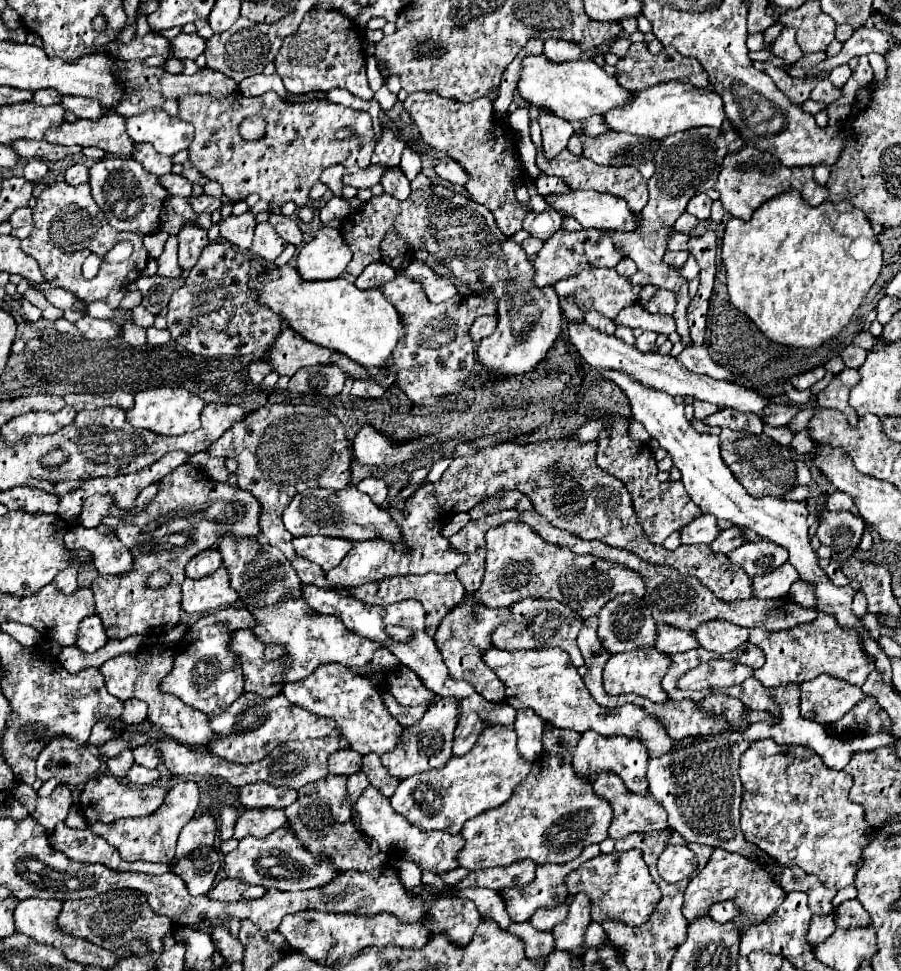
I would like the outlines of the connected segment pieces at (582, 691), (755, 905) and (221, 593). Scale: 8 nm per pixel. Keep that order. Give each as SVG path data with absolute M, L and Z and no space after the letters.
M490 648L484 650L482 660L488 668L496 672L496 676L506 686L506 702L510 706L518 708L532 708L536 714L540 714L546 722L550 722L556 728L566 728L574 732L586 732L594 730L604 736L640 736L642 742L648 748L650 758L658 758L666 754L672 748L672 740L668 738L666 730L660 726L660 722L640 710L638 706L626 704L622 708L602 708L594 702L588 688L584 686L580 674L576 672L576 666L570 662L570 656L562 648L544 648L544 650L498 650Z
M714 850L708 864L704 866L704 870L688 882L688 888L684 892L684 918L690 922L702 914L708 914L708 910L714 902L732 900L734 904L738 904L744 910L742 916L736 918L732 924L740 932L744 932L746 924L764 920L770 914L774 914L774 910L778 910L780 902L784 900L784 896L786 896L786 892L772 882L770 874L760 864L756 864L740 854L732 854L728 850Z
M222 564L214 574L182 582L182 610L186 612L210 612L228 608L238 600L238 592L230 586L230 574Z

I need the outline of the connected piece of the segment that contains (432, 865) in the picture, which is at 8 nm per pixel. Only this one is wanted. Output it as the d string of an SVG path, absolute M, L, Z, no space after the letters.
M368 786L362 792L362 796L354 804L354 810L356 810L356 816L360 820L362 832L366 836L374 838L378 842L380 850L386 852L388 856L418 862L418 866L422 870L428 870L432 874L446 874L446 872L458 868L458 852L464 846L464 838L460 834L452 836L446 832L418 830L410 822L406 822L406 818L402 818L398 812L394 812L394 808L390 806L390 800L386 796L382 796L374 786Z

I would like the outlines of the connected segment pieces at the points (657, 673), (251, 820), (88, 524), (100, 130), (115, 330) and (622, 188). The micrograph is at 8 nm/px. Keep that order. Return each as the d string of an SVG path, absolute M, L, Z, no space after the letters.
M654 648L614 654L614 656L610 656L610 660L604 666L604 674L602 674L604 690L606 690L606 694L612 694L612 696L634 692L638 696L644 696L644 698L648 698L652 702L662 704L664 700L668 700L668 696L664 694L660 682L662 682L668 666L670 666L670 658L666 654L654 650Z
M260 808L260 810L246 810L238 816L234 826L234 838L242 840L244 836L264 838L270 832L286 826L284 810L276 808Z
M94 494L90 498L86 498L84 506L82 506L82 514L78 516L78 520L82 518L82 526L84 528L96 528L102 524L102 518L110 516L110 506L112 506L112 496L110 494Z
M108 110L100 120L62 122L58 130L46 130L46 142L62 146L96 146L114 156L130 156L134 142L126 134L124 116Z
M84 316L82 320L76 322L76 326L84 338L92 338L92 340L108 340L108 338L122 336L120 324L114 324L110 320L98 320L92 316Z
M537 150L536 155L537 166L549 176L560 178L566 186L570 186L572 190L594 190L594 192L602 192L602 194L614 194L618 198L624 198L630 206L630 210L634 210L636 214L642 212L642 208L648 202L648 186L646 180L642 178L642 174L632 168L632 166L622 166L622 168L614 168L614 166L600 166L590 162L584 156L574 156L568 150L561 152L556 158L548 160L544 156L542 150Z

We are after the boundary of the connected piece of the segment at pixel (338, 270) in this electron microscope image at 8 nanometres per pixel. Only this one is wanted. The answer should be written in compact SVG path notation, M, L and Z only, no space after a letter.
M320 228L296 258L304 280L334 280L346 270L350 260L352 250L336 228Z

